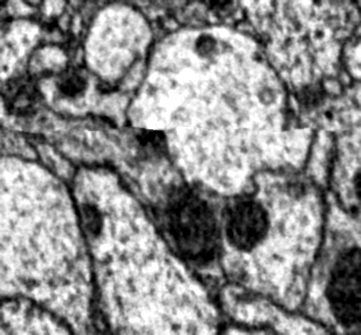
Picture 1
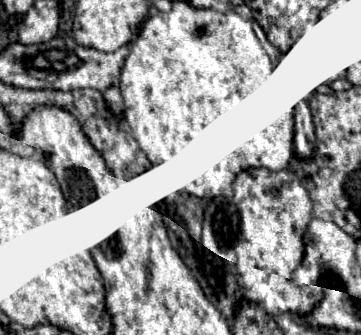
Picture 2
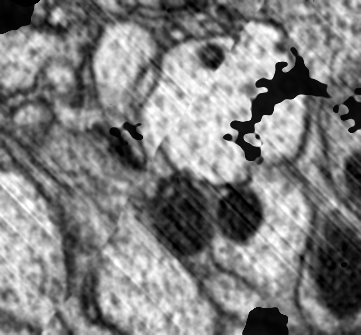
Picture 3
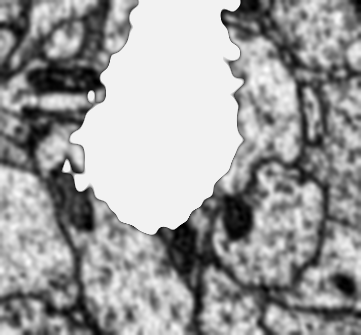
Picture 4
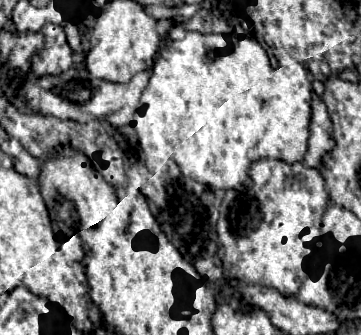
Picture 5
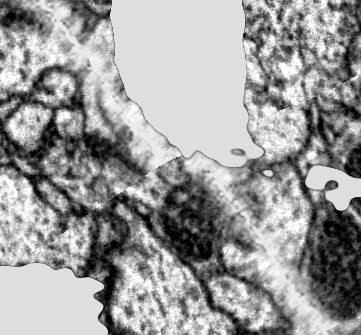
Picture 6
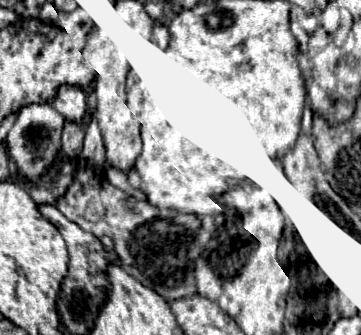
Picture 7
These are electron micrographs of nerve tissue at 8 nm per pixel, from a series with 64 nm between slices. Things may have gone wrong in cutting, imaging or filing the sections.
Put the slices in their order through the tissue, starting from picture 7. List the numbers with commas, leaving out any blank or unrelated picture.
7, 6, 3, 1, 5, 2, 4

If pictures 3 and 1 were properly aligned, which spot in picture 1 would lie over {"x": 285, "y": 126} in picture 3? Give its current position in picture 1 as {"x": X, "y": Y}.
{"x": 293, "y": 138}

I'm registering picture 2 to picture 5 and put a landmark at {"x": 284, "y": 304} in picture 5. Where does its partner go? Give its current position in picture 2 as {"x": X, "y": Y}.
{"x": 298, "y": 331}

